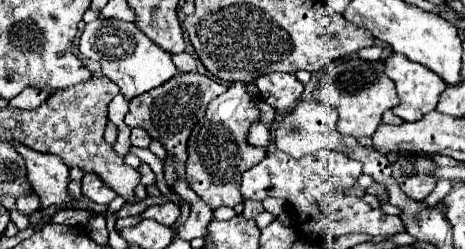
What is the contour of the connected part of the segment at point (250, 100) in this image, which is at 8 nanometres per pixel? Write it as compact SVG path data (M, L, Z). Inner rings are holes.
M235 82L227 88L227 92L209 102L203 120L199 120L193 128L187 146L187 184L213 210L219 206L233 208L243 202L243 196L239 192L241 176L259 164L267 154L265 148L255 148L247 142L249 128L259 120L261 110L253 94L247 90L247 84Z

